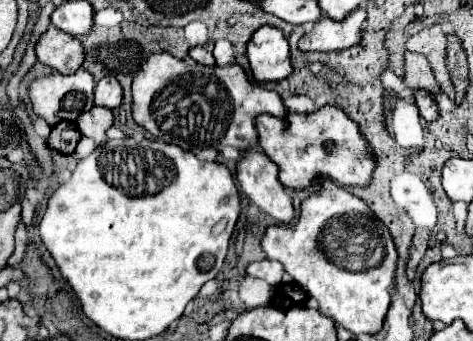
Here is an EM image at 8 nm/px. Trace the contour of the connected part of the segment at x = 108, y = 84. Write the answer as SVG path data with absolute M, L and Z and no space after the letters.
M102 77L94 89L94 105L116 109L122 101L122 85L116 77Z

